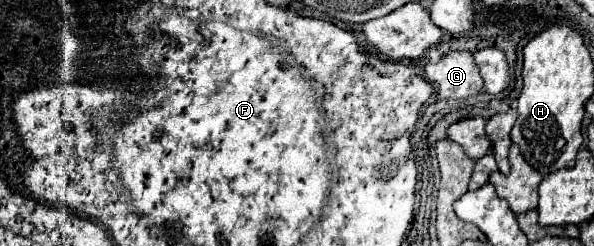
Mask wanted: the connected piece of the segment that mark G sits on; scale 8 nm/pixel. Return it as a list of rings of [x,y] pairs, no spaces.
[[[447,53],[439,63],[427,63],[423,69],[441,99],[465,99],[483,91],[483,79],[471,53]]]

